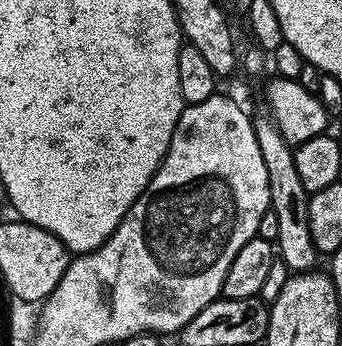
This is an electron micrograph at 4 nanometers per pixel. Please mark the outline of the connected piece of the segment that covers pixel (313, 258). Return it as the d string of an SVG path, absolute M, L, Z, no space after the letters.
M263 115L254 120L256 129L256 139L259 141L259 149L262 150L263 161L266 162L268 180L271 184L272 210L274 216L277 215L277 229L279 231L279 241L277 247L280 258L286 263L290 272L296 274L306 274L312 272L316 267L319 252L313 244L310 235L308 216L308 191L303 189L303 183L299 178L298 169L295 168L294 148L282 136L277 128L277 124L272 118Z

